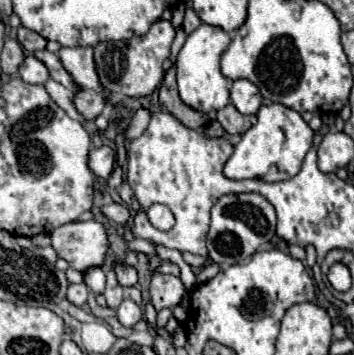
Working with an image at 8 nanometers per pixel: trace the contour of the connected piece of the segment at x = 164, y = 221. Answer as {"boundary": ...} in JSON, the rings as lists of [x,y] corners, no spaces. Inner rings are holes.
{"boundary":[[[152,204],[148,210],[146,210],[146,216],[150,220],[150,224],[158,230],[170,230],[174,226],[174,214],[170,212],[168,206],[164,204]]]}

